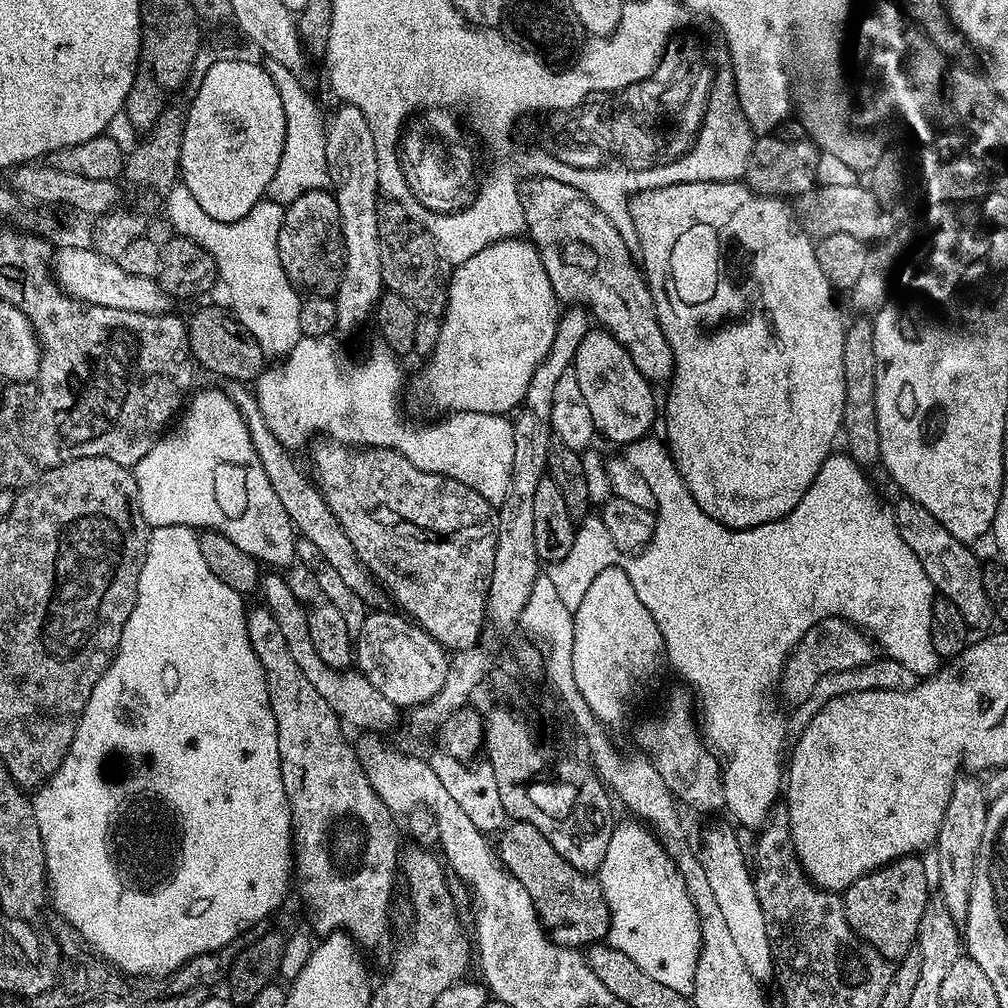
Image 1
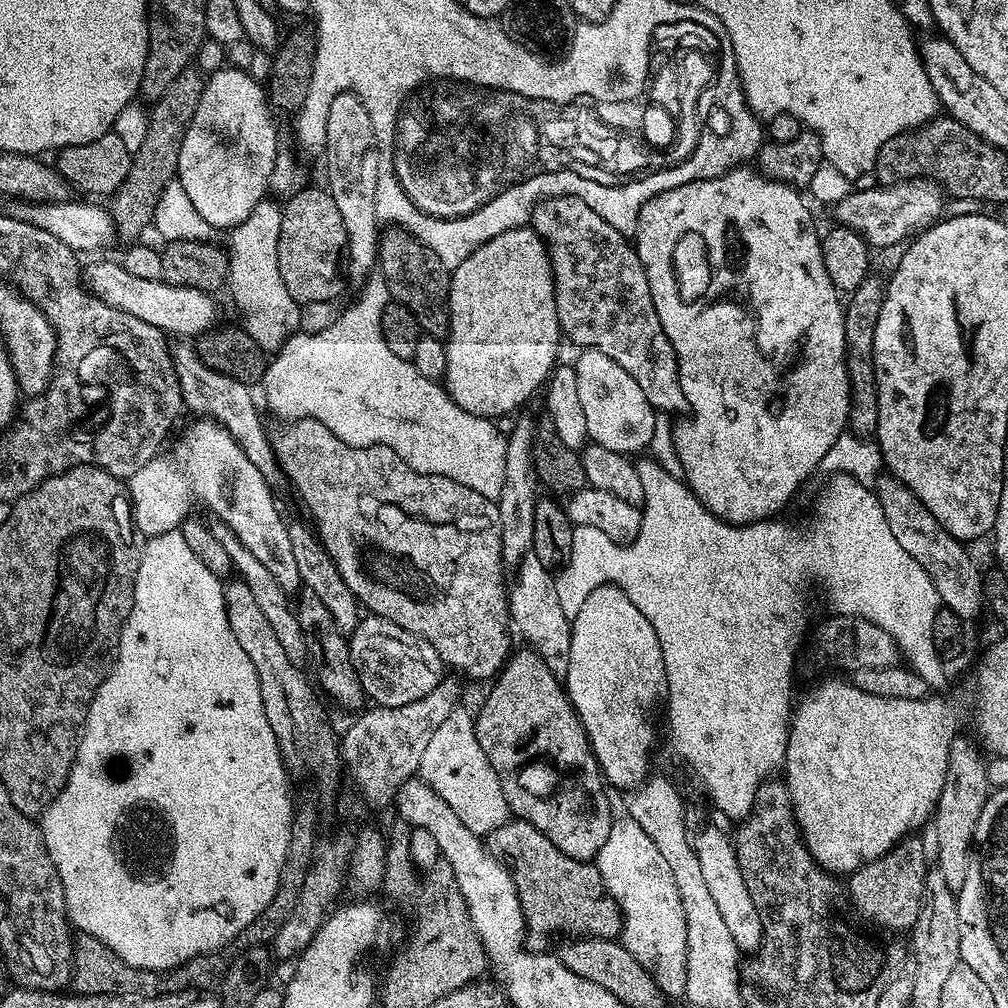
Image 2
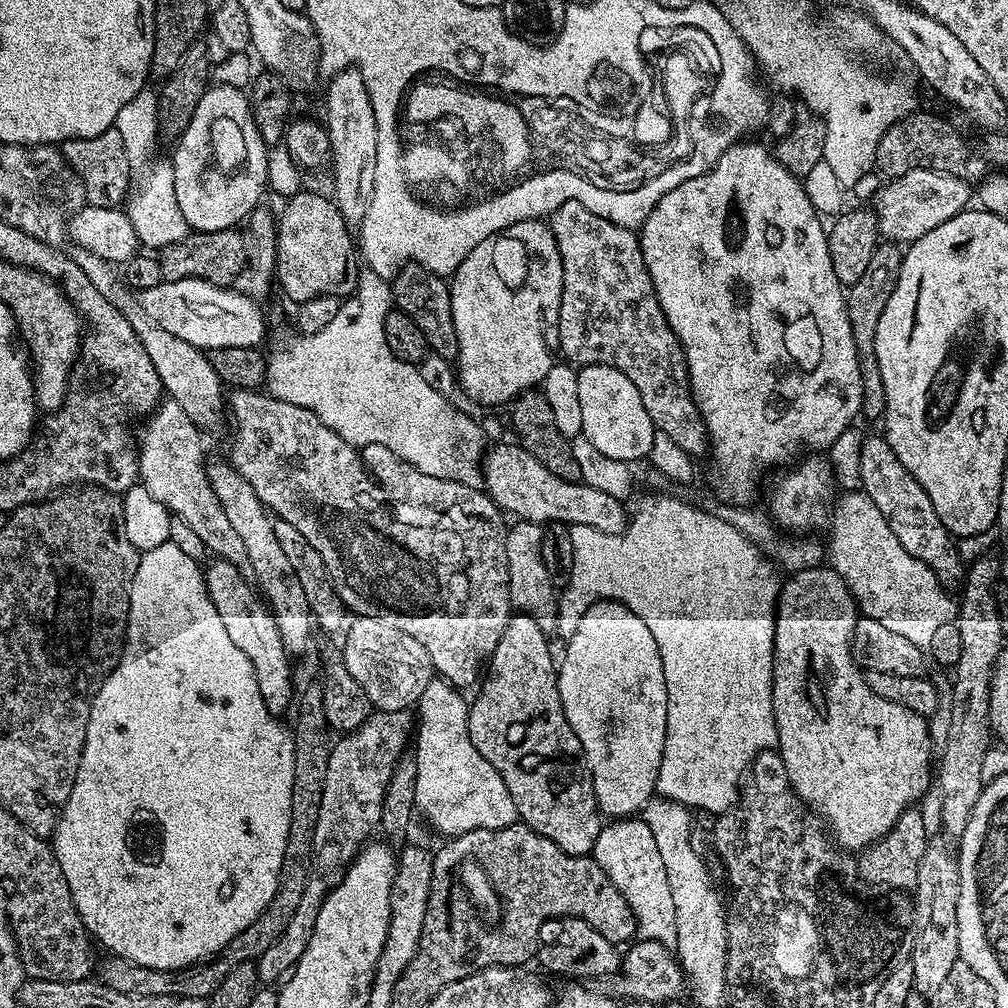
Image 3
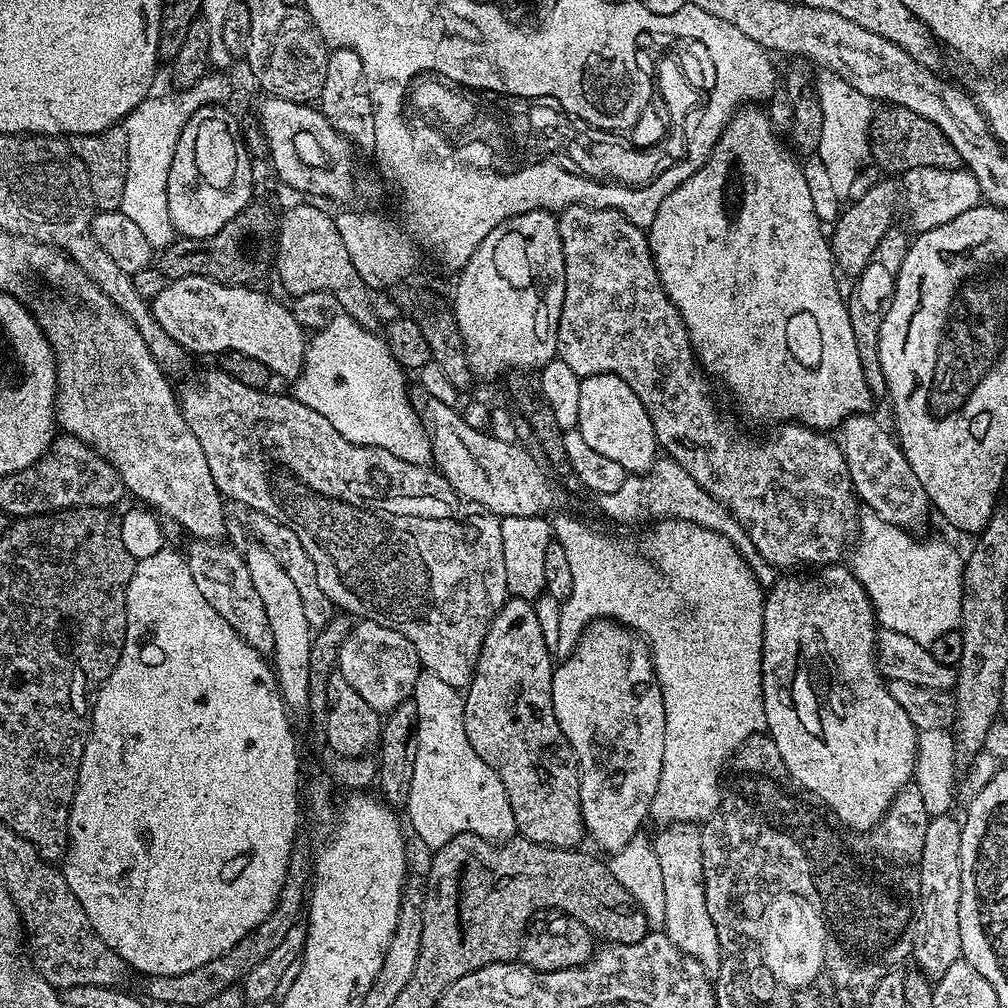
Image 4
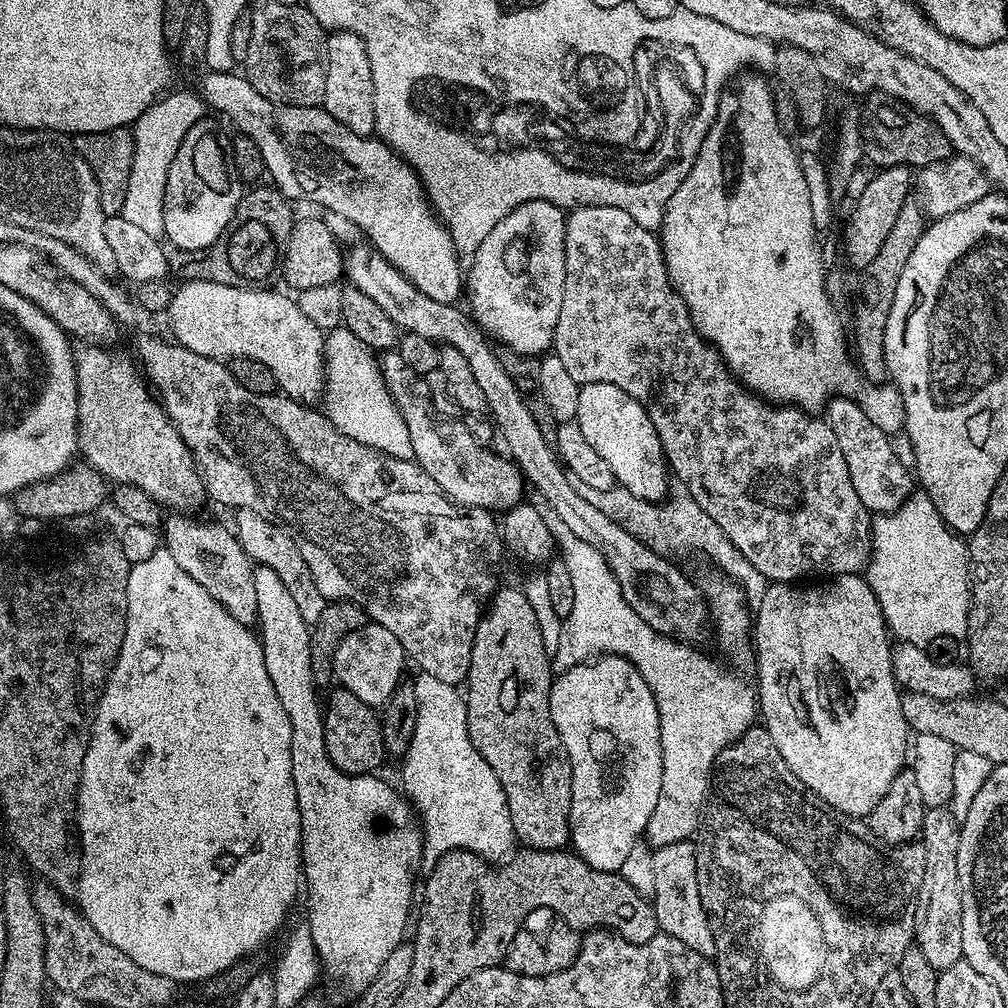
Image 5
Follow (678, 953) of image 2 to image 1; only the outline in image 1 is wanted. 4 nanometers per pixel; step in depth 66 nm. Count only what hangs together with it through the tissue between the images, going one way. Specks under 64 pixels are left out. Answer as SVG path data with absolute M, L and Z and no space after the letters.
M624 820L621 824L619 821L613 827L610 846L606 846L606 858L602 858L602 866L598 870L600 889L610 910L606 943L614 950L622 950L634 966L642 966L642 970L646 970L650 978L662 982L662 986L670 986L670 990L678 990L678 994L688 996L700 957L700 919L686 890L686 882L676 870L675 859L671 855L668 857L667 850L659 844L661 841L643 823L632 820Z

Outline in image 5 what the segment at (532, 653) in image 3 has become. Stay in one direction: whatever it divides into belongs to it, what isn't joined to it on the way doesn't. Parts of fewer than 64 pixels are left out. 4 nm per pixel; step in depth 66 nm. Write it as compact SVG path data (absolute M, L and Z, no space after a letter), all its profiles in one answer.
M501 587L496 595L488 601L486 611L480 618L480 624L476 627L474 634L474 646L470 654L470 670L468 671L468 679L466 681L466 703L468 706L468 737L470 742L474 742L474 746L478 750L478 754L482 754L482 758L486 758L486 762L490 766L490 770L494 770L494 774L498 774L498 782L502 782L502 790L506 794L506 802L510 806L512 813L510 814L510 822L512 830L517 841L520 840L528 850L539 850L541 852L550 852L560 850L569 843L568 819L570 818L570 794L572 793L572 767L568 761L568 755L564 749L562 738L558 734L554 722L552 721L552 681L554 673L550 659L546 654L546 649L542 642L542 633L538 628L538 621L534 616L533 607L524 596L523 591L519 587L504 588Z

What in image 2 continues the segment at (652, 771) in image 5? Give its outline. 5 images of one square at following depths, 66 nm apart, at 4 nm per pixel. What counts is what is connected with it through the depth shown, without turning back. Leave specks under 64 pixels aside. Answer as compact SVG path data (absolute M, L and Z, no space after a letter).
M615 586L595 588L591 596L585 596L582 611L571 622L568 700L586 730L605 781L611 787L635 790L650 775L648 759L656 728L648 723L656 708L656 692L666 688L662 646L656 643L646 614Z

